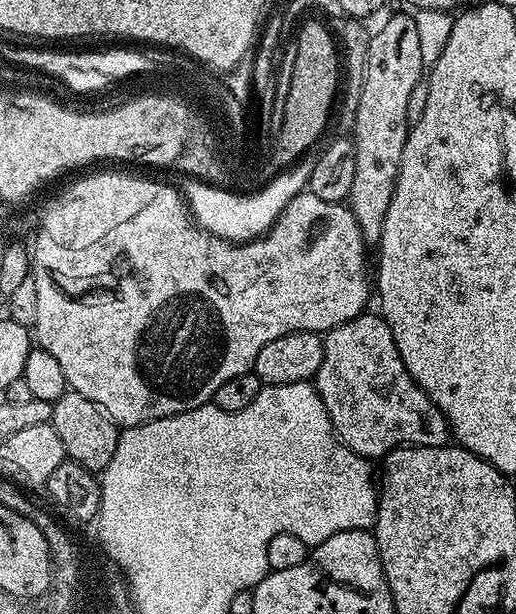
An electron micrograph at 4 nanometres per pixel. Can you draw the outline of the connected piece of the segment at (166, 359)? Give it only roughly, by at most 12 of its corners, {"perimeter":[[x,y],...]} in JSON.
{"perimeter":[[178,189],[37,284],[33,338],[120,428],[368,309],[351,207],[262,237]]}

